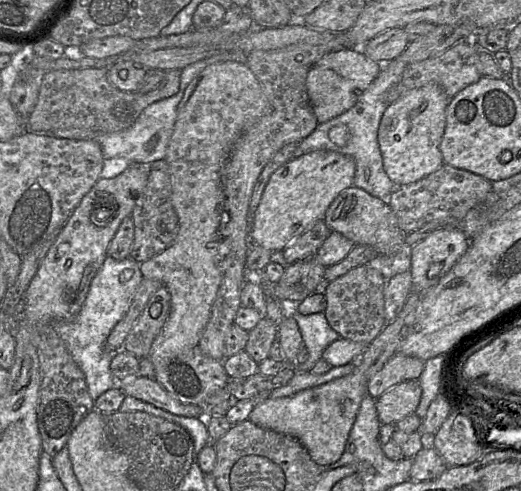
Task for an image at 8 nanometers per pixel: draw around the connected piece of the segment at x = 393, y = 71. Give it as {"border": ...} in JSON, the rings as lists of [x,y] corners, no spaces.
{"border":[[[397,58],[382,64],[379,75],[360,96],[355,106],[328,122],[320,123],[309,137],[300,142],[294,153],[294,158],[318,150],[334,151],[349,156],[356,163],[353,186],[382,200],[388,200],[397,187],[384,170],[383,157],[378,142],[378,129],[382,116],[390,105],[387,102],[387,92],[390,87],[400,82],[407,66],[405,62],[397,60]]]}

